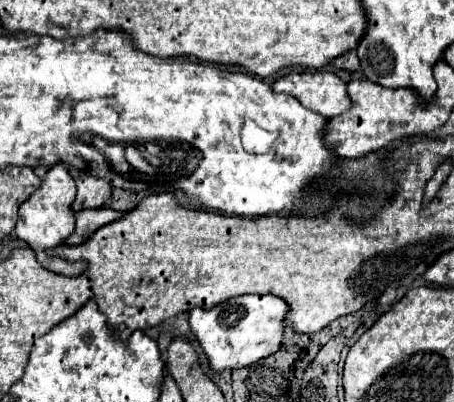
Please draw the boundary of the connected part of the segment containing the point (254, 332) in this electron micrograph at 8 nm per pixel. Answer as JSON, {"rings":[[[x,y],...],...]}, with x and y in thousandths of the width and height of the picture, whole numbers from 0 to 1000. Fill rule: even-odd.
{"rings":[[[535,734],[513,739],[469,769],[421,769],[416,813],[438,858],[447,863],[469,923],[531,918],[553,903],[601,883],[619,858],[623,789],[632,779],[623,744],[601,734]]]}

